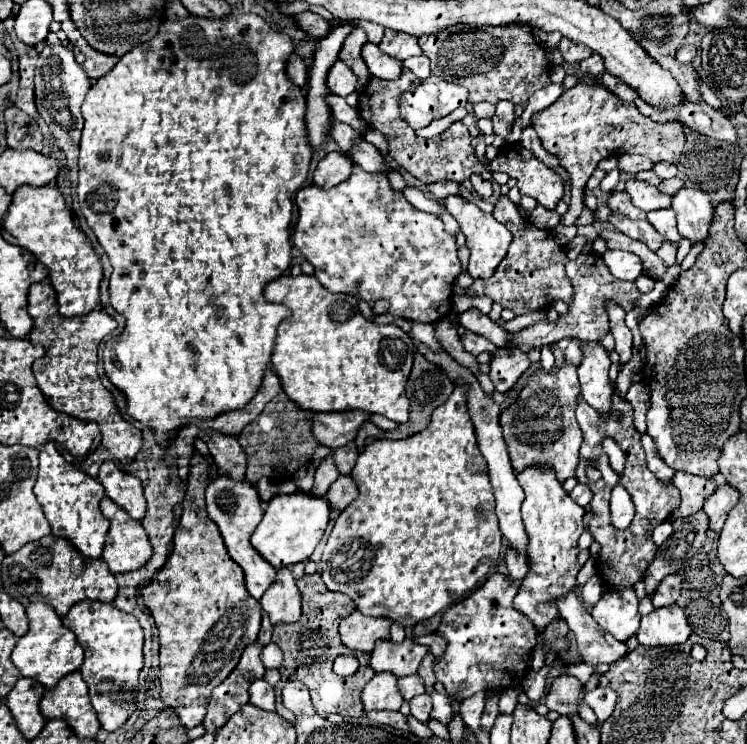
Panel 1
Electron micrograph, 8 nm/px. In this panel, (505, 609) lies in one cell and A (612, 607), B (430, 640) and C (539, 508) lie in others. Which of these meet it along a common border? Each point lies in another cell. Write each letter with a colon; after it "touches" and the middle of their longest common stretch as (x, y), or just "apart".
A: apart
B: touches (444, 643)
C: touches (522, 613)

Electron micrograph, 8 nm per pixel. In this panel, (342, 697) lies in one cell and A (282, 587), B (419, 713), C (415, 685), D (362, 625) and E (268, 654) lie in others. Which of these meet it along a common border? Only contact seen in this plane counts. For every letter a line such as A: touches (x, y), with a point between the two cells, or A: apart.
A: touches (301, 609)
B: apart
C: apart
D: touches (342, 641)
E: touches (282, 651)

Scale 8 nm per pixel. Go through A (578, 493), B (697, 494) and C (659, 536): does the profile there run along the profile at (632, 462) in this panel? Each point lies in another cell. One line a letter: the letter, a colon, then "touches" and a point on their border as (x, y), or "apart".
A: touches (589, 489)
B: touches (680, 498)
C: touches (653, 530)

